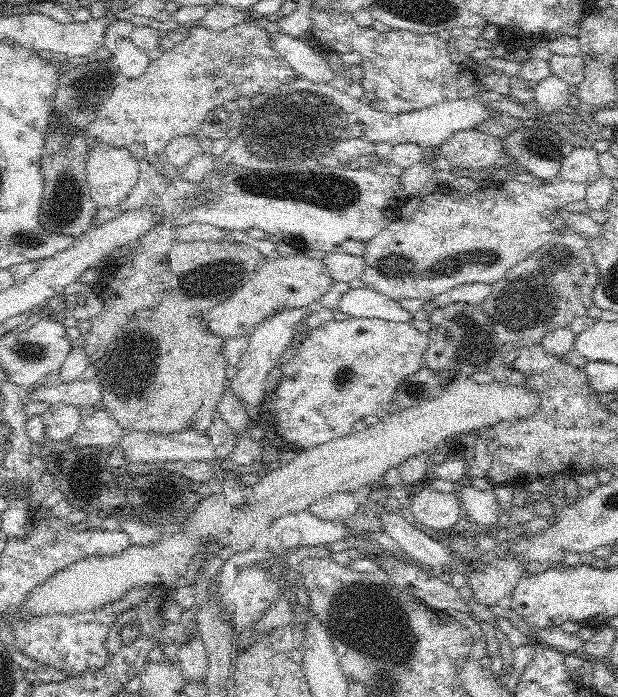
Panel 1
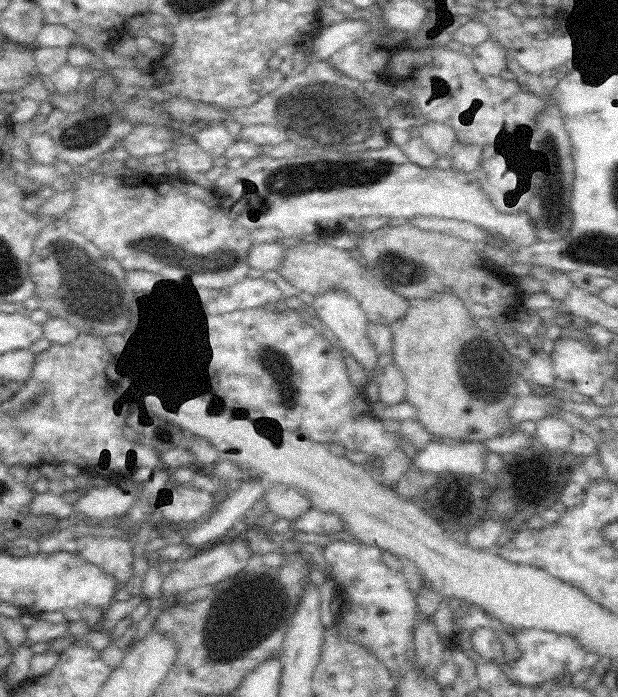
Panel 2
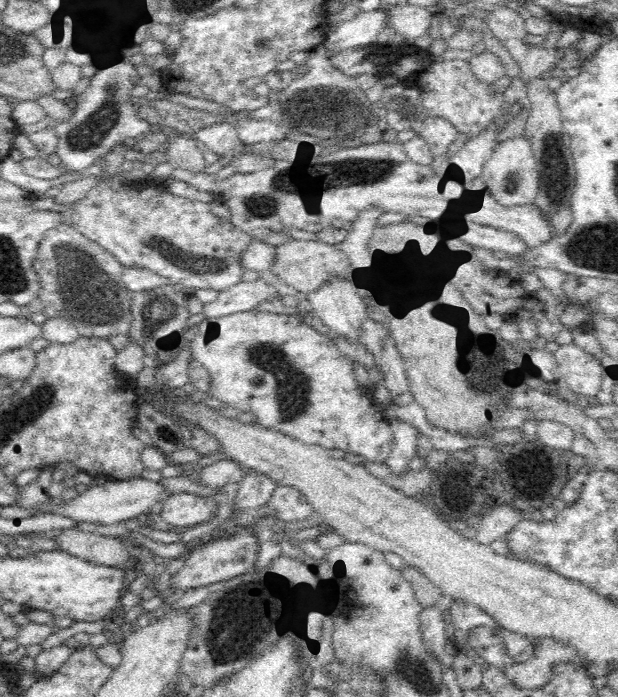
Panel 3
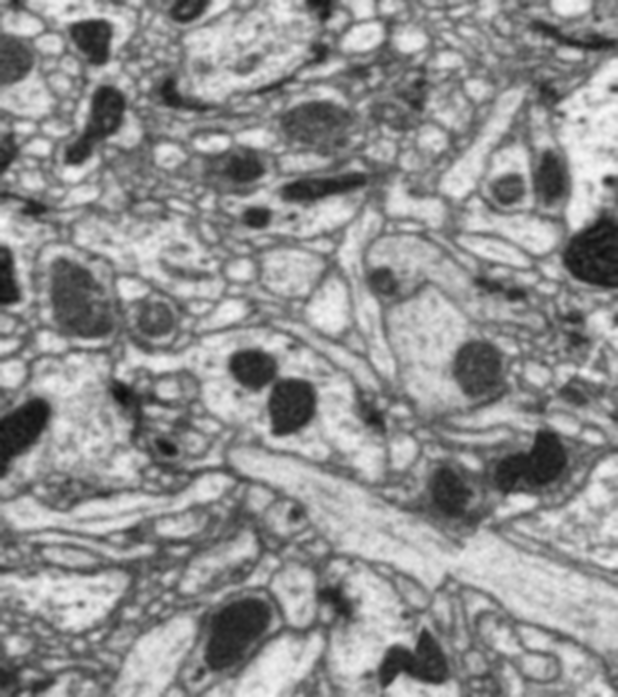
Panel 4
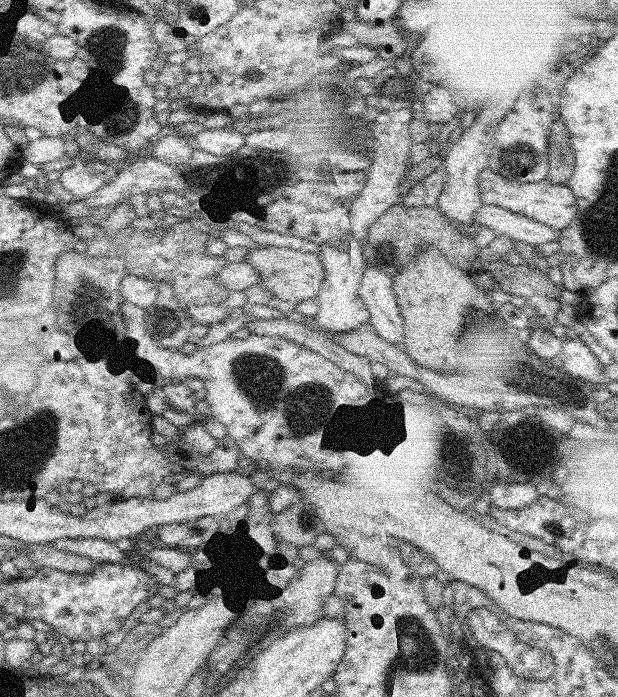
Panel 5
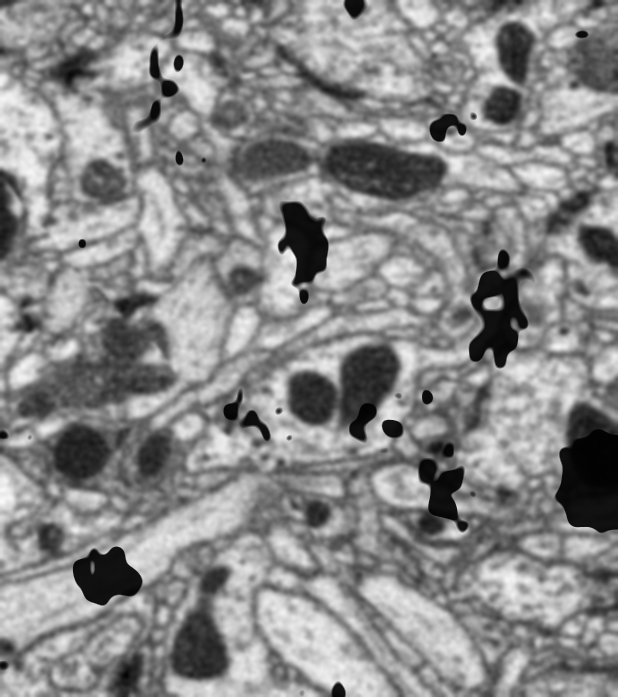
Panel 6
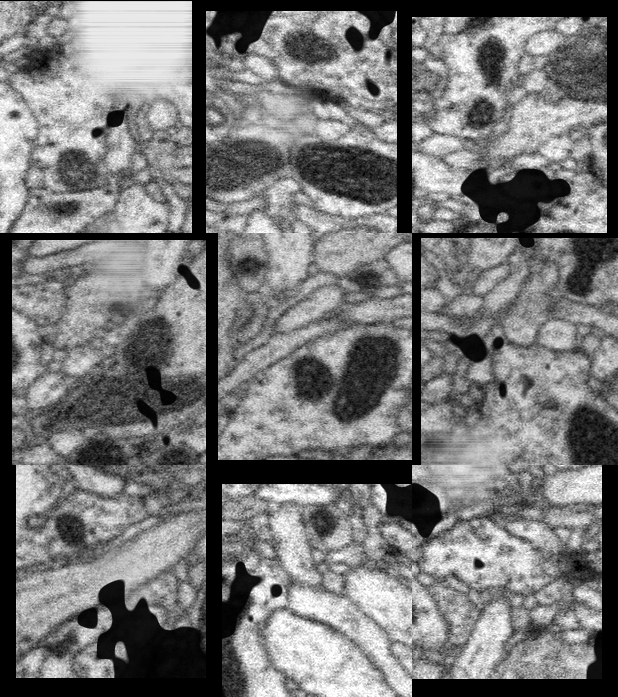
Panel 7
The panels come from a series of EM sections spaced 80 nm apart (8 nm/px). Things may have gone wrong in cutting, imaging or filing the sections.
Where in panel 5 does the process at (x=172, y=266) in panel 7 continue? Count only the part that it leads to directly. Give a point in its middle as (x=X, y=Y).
(x=461, y=200)

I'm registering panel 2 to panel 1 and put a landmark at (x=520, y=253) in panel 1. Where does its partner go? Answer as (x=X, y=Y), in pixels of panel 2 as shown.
(x=99, y=242)

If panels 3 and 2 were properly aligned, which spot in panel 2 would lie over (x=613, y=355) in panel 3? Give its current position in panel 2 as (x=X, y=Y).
(x=613, y=355)

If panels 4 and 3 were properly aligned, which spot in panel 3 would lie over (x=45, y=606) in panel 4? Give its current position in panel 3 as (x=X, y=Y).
(x=53, y=595)

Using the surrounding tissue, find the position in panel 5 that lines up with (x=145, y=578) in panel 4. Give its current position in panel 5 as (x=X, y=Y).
(x=154, y=583)

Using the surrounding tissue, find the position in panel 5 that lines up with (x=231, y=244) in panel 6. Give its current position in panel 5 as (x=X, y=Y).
(x=393, y=219)

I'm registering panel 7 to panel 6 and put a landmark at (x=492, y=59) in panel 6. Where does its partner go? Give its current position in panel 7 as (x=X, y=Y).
(x=472, y=66)

